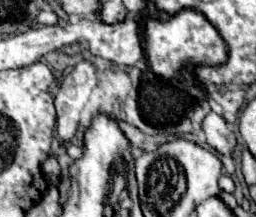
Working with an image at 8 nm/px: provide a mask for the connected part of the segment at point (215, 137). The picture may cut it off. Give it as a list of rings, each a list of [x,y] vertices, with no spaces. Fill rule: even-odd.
[[[210,111],[202,123],[202,129],[206,133],[206,143],[220,155],[232,155],[236,149],[236,135],[226,125],[226,121]]]

